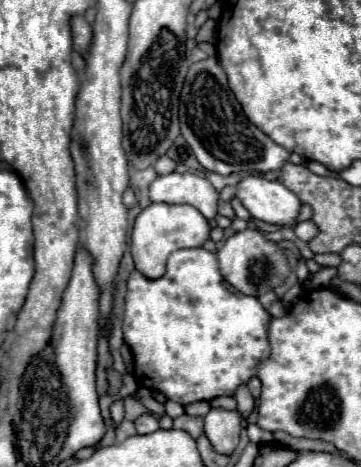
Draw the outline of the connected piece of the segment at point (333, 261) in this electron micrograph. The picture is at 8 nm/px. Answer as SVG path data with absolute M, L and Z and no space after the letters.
M316 254L314 260L323 267L338 267L341 263L341 258L337 254Z

